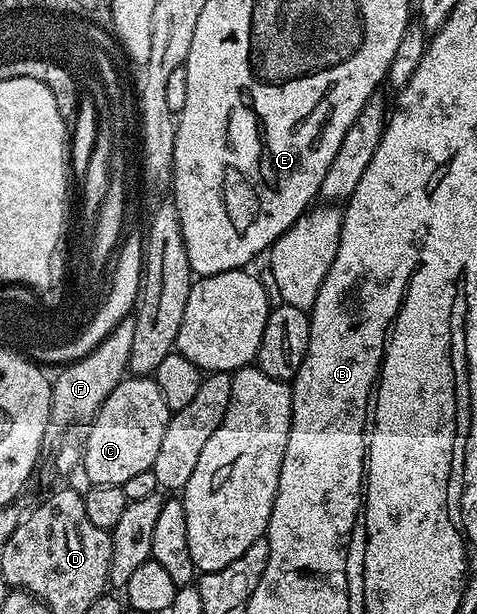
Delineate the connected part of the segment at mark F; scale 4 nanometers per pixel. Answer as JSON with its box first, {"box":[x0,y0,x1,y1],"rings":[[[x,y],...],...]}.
{"box":[50,315,134,429],"rings":[[[128,315],[80,359],[65,363],[60,373],[52,380],[52,415],[50,424],[53,429],[68,428],[79,420],[91,421],[96,411],[106,402],[106,398],[125,379],[128,372],[130,349],[134,346],[134,322]]]}

